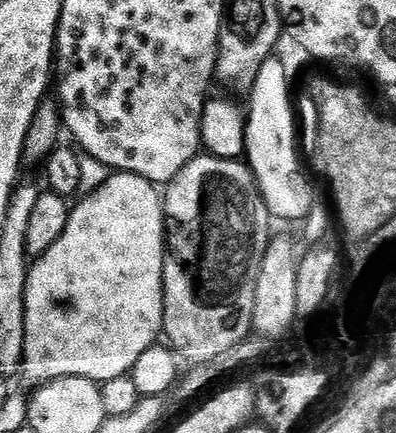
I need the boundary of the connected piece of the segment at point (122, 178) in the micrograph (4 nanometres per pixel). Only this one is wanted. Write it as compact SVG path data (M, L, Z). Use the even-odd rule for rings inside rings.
M125 172L111 173L110 178L92 193L85 195L79 206L75 205L70 211L68 228L64 228L64 236L48 248L48 252L37 255L33 259L26 276L26 335L24 336L24 360L20 371L20 379L29 388L45 386L47 382L54 382L57 378L87 378L90 382L104 383L116 380L116 376L130 374L136 360L148 352L150 346L159 341L163 333L162 313L164 300L162 299L162 269L166 259L166 224L164 221L164 198L159 187L147 178Z

